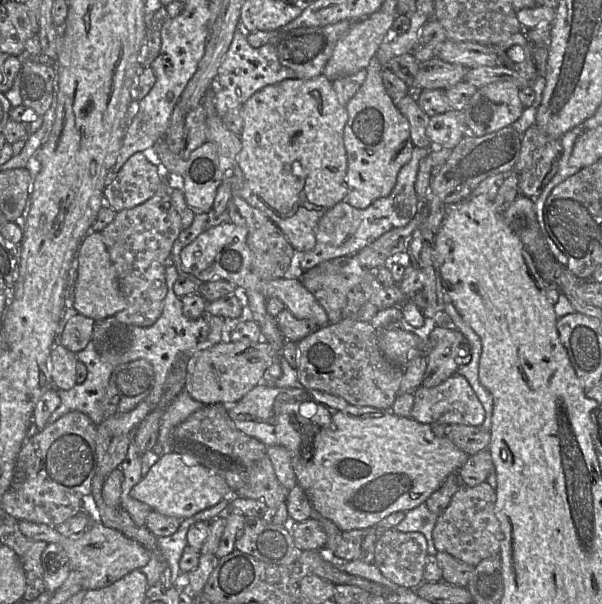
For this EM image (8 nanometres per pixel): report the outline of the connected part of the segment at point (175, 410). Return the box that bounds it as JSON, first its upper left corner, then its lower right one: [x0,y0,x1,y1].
[158,390,203,453]

